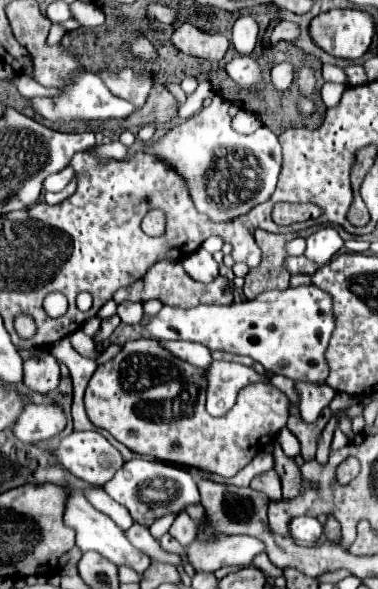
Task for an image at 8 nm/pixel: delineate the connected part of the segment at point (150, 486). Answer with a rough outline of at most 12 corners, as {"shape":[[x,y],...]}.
{"shape":[[136,457],[104,485],[150,527],[198,503],[194,477]]}

